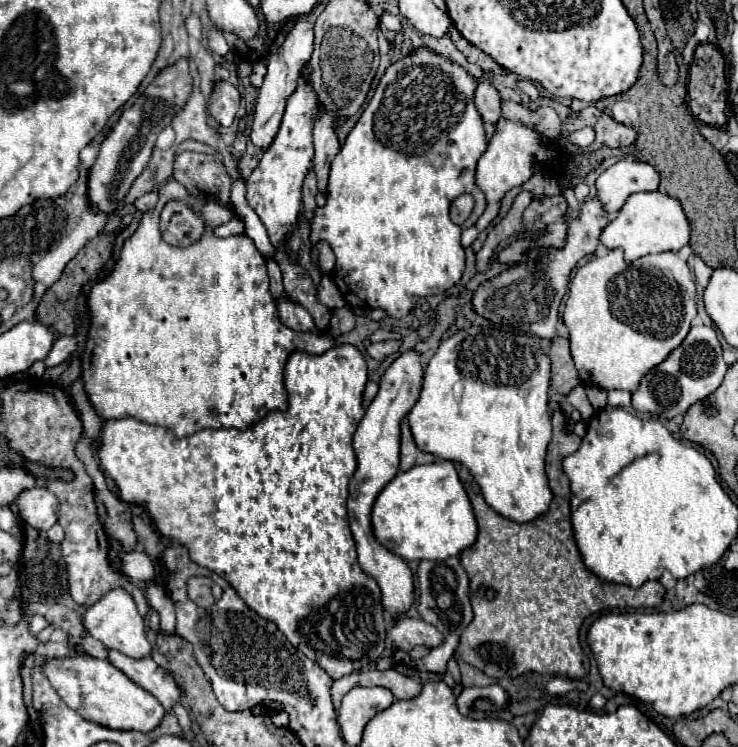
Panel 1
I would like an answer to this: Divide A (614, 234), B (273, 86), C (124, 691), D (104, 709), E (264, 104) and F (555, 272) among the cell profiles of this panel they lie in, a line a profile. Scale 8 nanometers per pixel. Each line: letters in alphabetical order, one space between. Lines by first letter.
A
B E
C D
F

